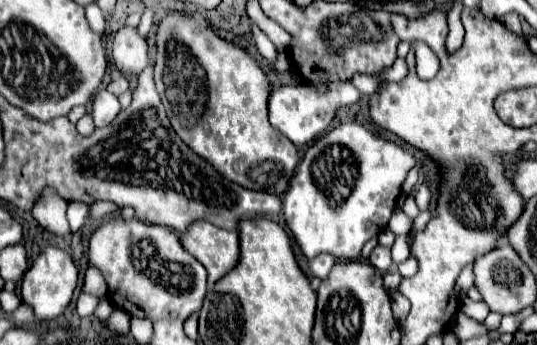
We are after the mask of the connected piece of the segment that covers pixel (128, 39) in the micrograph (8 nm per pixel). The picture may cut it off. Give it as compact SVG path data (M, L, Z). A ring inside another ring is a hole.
M118 29L112 45L112 57L120 73L140 75L142 69L146 69L148 65L146 41L136 33L136 29Z

